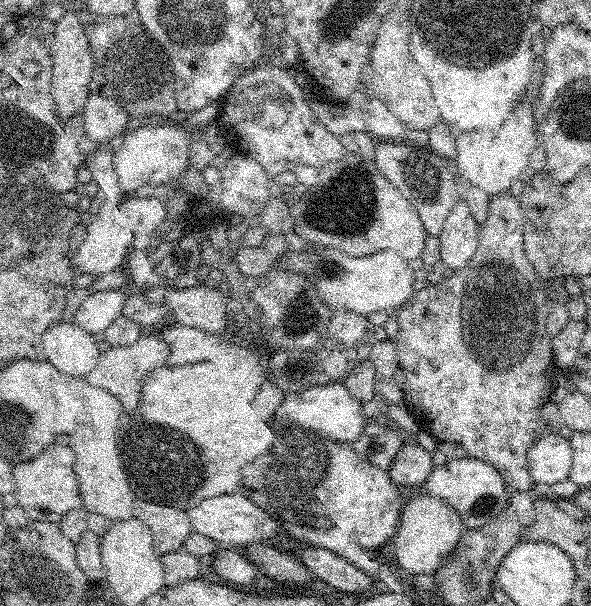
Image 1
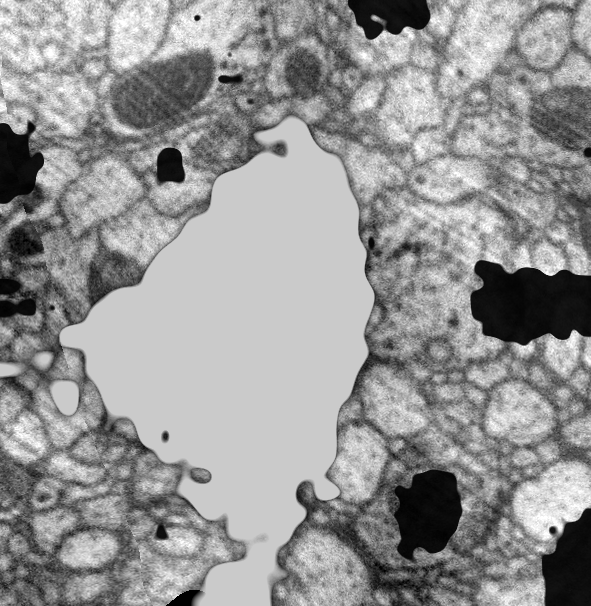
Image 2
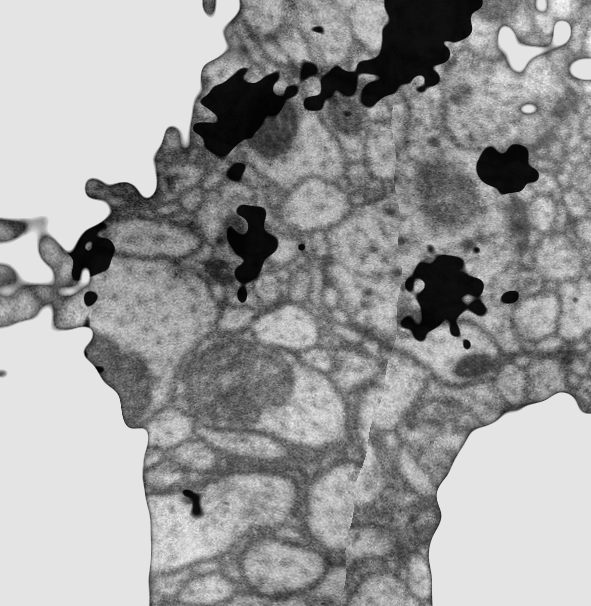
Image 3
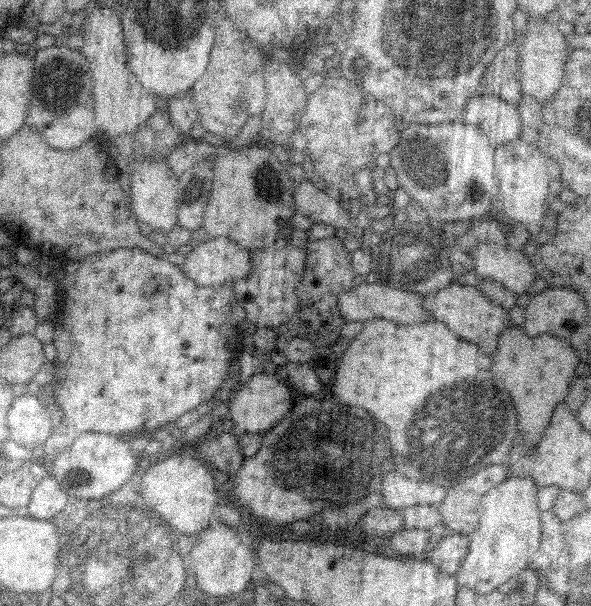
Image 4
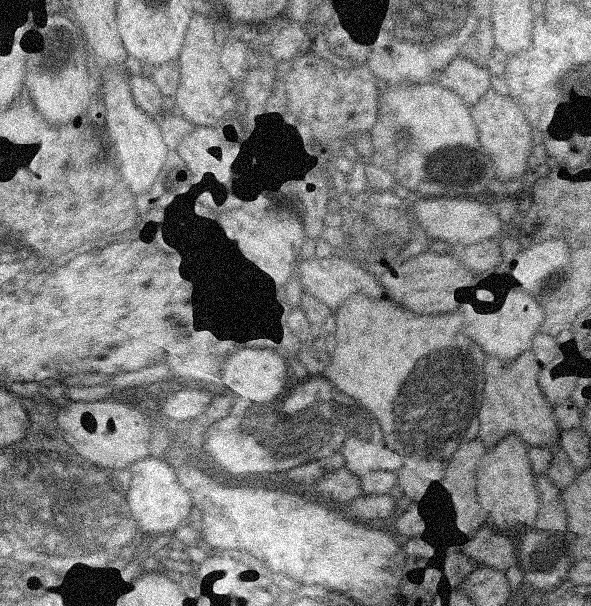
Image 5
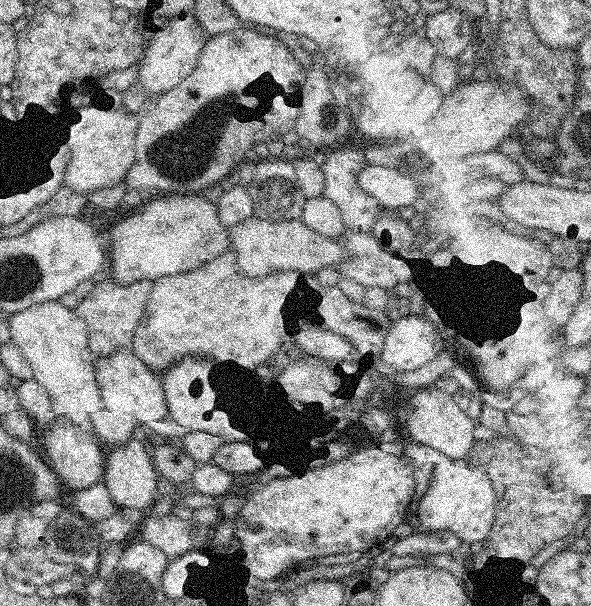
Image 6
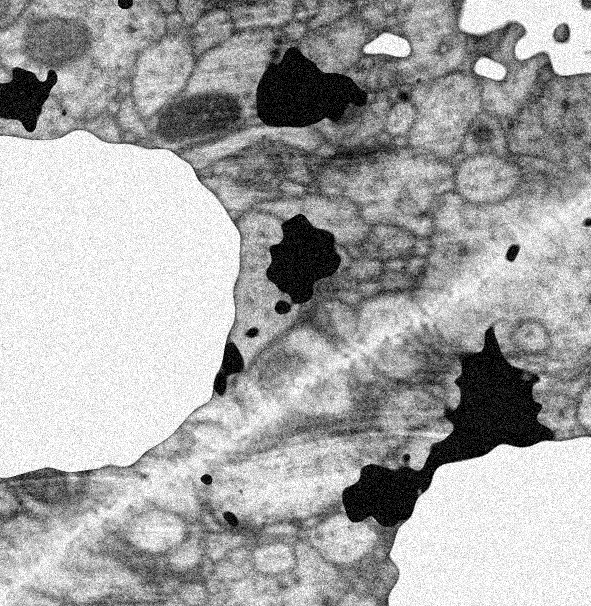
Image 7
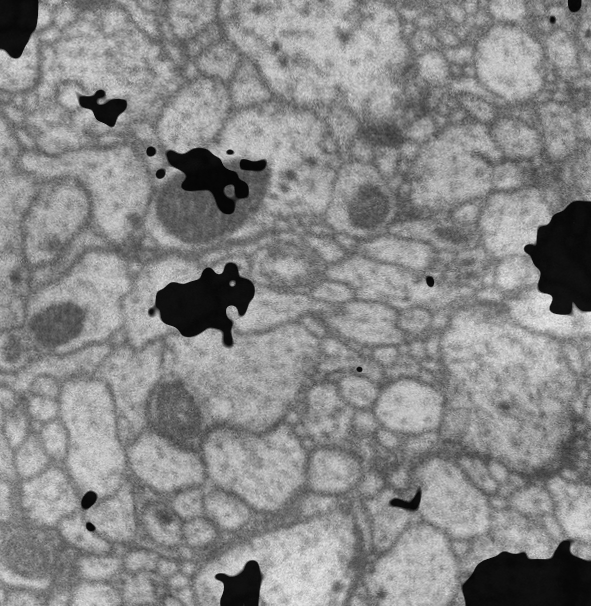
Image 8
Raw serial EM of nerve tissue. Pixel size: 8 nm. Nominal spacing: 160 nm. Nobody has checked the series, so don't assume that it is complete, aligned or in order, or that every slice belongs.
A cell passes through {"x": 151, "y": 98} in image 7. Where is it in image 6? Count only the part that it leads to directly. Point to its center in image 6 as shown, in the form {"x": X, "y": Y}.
{"x": 171, "y": 55}

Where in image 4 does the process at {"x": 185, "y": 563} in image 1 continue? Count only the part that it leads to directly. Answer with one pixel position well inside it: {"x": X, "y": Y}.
{"x": 447, "y": 555}

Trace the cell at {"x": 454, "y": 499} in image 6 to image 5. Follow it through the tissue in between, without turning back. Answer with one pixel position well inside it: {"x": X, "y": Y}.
{"x": 157, "y": 503}

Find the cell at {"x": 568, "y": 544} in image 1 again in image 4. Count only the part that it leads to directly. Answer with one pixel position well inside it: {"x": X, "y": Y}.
{"x": 14, "y": 489}

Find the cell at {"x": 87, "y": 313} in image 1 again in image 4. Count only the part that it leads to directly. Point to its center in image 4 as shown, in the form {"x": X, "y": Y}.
{"x": 510, "y": 267}

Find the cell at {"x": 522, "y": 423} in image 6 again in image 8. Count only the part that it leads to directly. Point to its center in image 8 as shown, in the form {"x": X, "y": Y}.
{"x": 533, "y": 500}

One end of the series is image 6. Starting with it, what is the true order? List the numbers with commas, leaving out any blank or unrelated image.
6, 8, 2, 7, 5, 4, 3, 1

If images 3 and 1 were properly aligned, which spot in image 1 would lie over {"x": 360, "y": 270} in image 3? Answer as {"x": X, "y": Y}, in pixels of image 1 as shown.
{"x": 425, "y": 348}

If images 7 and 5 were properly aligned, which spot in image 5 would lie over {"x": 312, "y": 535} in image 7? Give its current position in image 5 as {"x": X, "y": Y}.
{"x": 273, "y": 584}

